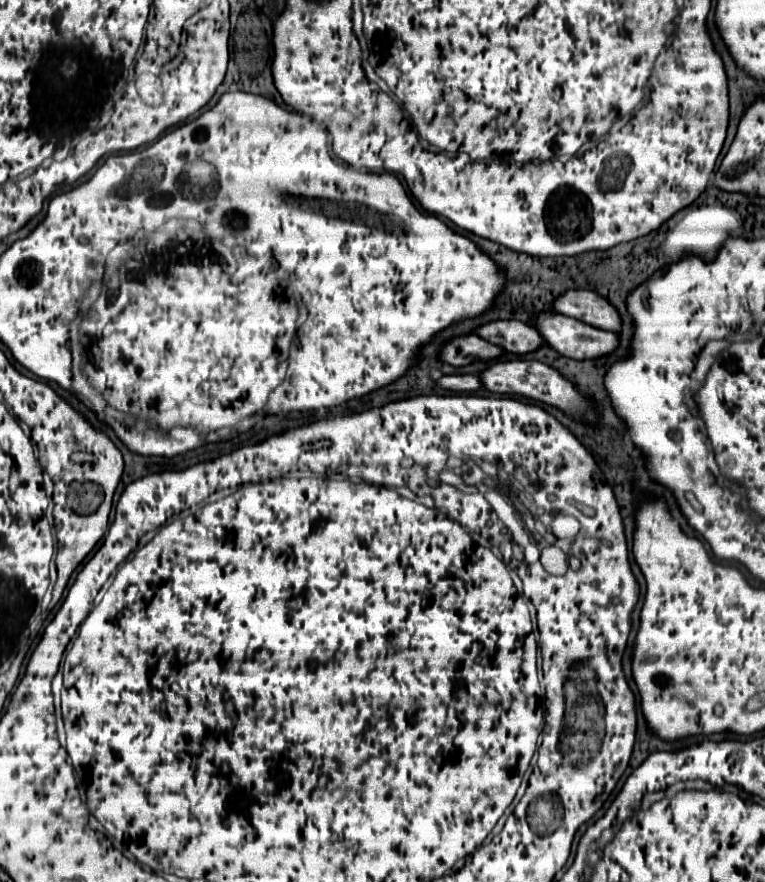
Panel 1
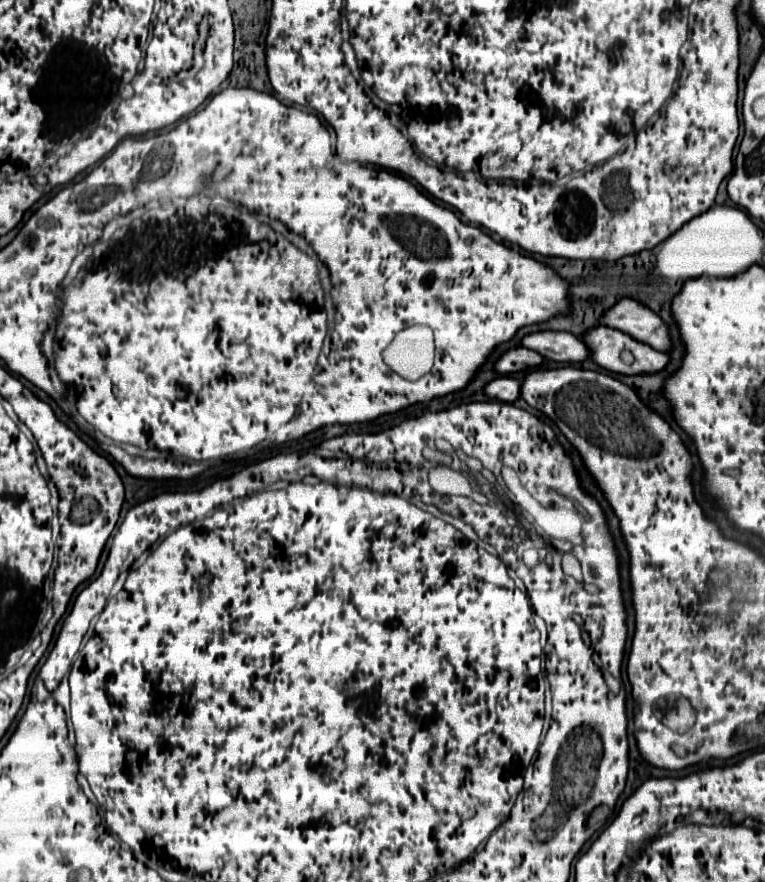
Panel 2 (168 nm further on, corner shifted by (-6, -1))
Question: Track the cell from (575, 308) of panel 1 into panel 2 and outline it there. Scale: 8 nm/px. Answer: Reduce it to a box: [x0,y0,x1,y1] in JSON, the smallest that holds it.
[602,298,668,350]

